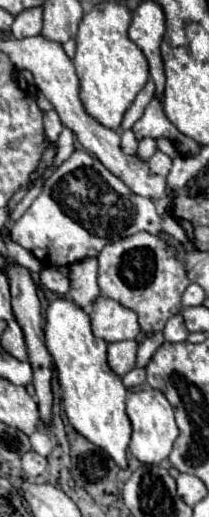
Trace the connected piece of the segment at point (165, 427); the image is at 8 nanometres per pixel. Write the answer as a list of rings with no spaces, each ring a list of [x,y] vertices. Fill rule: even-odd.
[[[140,389],[140,391],[128,393],[126,413],[132,423],[130,453],[146,465],[156,465],[156,463],[168,459],[168,455],[172,451],[172,443],[178,437],[178,427],[174,421],[174,411],[172,411],[168,399],[164,397],[164,393],[158,389]]]

